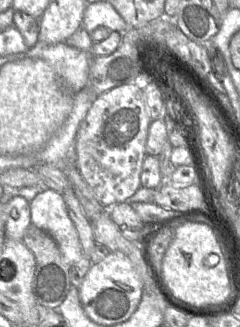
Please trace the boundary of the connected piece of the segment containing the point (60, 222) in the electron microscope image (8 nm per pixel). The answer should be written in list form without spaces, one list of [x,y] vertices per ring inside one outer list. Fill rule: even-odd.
[[[45,188],[30,202],[30,214],[31,224],[53,238],[68,266],[81,257],[78,233],[68,215],[62,193]]]

